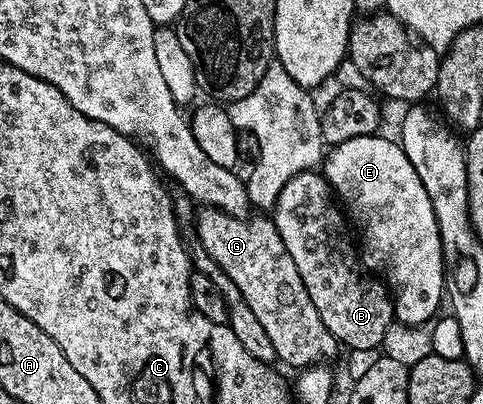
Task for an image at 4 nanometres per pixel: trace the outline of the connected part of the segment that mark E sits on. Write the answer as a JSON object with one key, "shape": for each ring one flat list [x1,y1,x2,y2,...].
{"shape":[[380,136,346,139,346,143,331,146,323,158,322,172,339,204,346,210,351,224,360,228,360,260,369,273,388,286,395,320,406,325,427,325,441,312,440,300,443,302,446,297,444,248,440,242,438,223,430,195,426,195,426,187,422,187,422,179,418,179,414,163,406,159,406,151,399,140,392,138,391,141]]}

